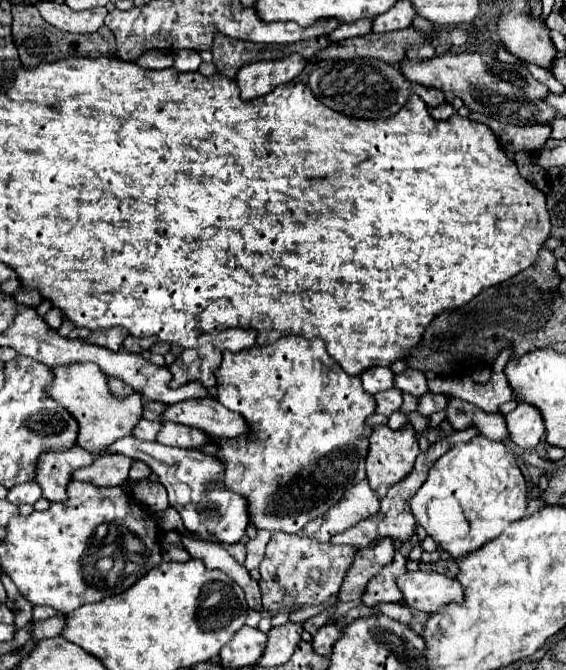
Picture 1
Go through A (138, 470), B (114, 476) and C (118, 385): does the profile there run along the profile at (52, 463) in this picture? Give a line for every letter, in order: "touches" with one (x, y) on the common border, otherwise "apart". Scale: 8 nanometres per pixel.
A: apart
B: touches (83, 467)
C: apart

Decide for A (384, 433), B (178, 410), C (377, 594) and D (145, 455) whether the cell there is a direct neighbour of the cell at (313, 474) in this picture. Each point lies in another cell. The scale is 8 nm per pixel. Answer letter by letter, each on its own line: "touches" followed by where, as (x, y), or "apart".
A: touches (367, 452)
B: touches (235, 412)
C: apart
D: touches (233, 490)

